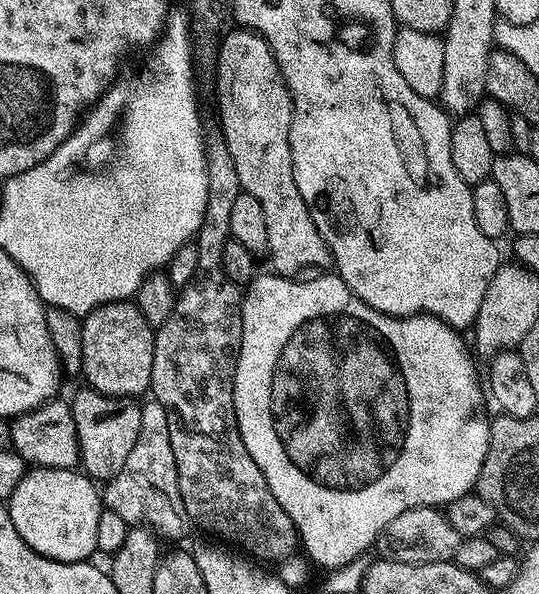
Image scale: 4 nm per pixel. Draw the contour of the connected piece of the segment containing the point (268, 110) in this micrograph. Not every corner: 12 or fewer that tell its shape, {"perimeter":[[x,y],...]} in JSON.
{"perimeter":[[268,47],[216,51],[219,129],[262,206],[271,269],[333,265],[294,184],[292,97]]}

